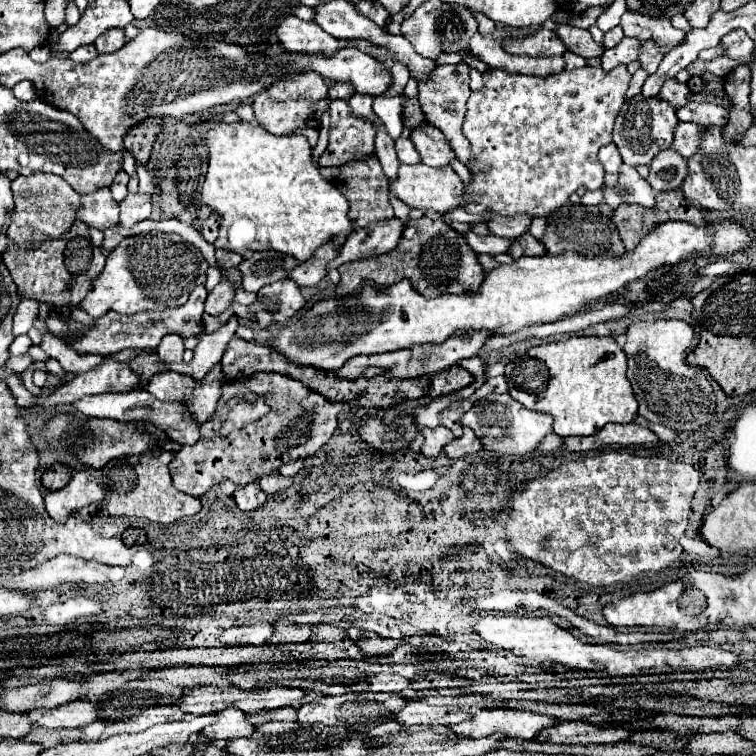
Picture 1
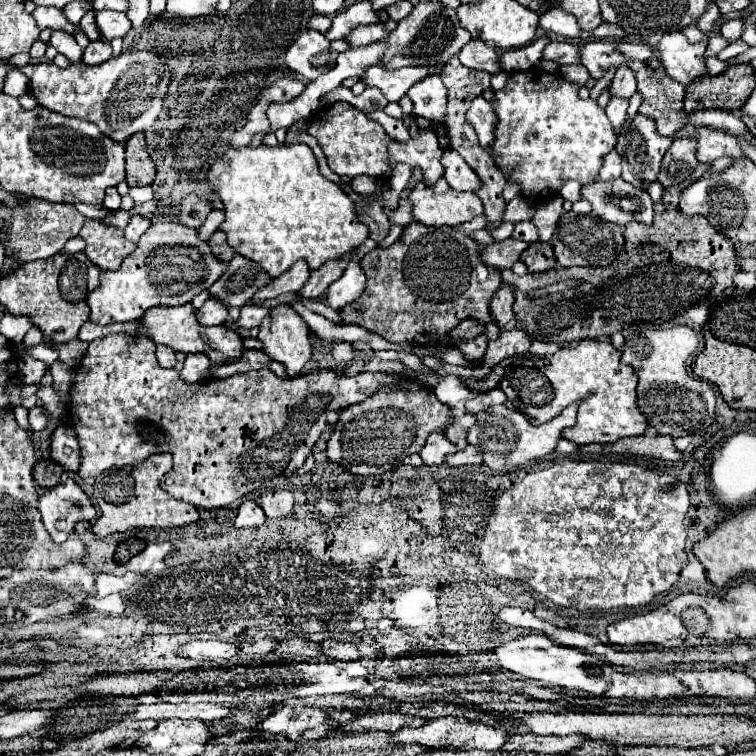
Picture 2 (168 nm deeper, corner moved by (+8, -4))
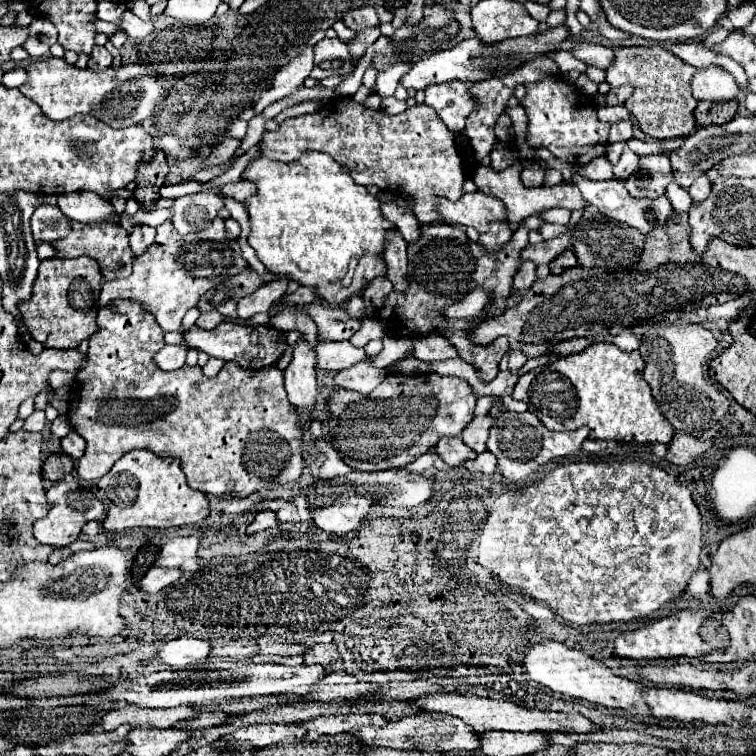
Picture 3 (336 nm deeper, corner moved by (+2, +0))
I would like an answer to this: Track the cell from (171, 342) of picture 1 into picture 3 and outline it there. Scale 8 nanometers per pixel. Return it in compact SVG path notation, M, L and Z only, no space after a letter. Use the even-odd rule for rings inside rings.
M165 345L155 355L155 363L163 371L175 371L175 369L179 369L179 367L185 365L185 357L187 357L187 349L183 345Z

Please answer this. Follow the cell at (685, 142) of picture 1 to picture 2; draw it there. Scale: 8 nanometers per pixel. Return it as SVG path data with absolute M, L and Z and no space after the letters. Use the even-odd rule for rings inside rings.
M699 129L697 133L693 133L691 137L697 137L699 141L699 151L697 151L697 159L701 163L713 163L719 157L729 157L731 161L743 159L745 153L739 147L737 137L721 133L721 131L711 131L711 129Z

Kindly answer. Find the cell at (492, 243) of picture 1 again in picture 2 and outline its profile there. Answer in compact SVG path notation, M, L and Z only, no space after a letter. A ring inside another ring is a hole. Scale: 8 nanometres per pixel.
M505 239L499 243L493 243L489 247L483 249L481 259L485 261L485 265L489 267L497 267L497 269L511 269L517 261L519 255L529 247L529 243L525 241L517 241L517 239Z

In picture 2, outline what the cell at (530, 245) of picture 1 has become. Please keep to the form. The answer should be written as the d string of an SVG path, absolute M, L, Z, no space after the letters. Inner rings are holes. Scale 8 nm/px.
M531 243L529 249L521 255L521 261L533 273L543 273L543 271L553 269L557 265L555 255L553 255L553 247L549 243Z

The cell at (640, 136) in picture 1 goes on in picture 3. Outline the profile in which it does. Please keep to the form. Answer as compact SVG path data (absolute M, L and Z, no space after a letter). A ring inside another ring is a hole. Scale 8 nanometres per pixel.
M667 153L641 155L639 169L627 179L625 187L633 197L659 197L665 193L665 187L673 181L671 161Z

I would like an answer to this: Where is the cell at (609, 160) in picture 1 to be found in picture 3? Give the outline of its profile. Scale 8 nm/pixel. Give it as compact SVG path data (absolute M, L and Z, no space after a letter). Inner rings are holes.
M625 149L617 161L617 165L613 167L613 173L621 179L627 179L631 173L635 173L639 167L639 157L631 151L631 149Z

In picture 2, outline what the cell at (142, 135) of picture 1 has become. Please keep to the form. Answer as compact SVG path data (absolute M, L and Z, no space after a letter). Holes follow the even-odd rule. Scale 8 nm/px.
M143 133L129 137L125 153L127 153L127 185L129 187L151 185L155 179L155 163L149 159Z

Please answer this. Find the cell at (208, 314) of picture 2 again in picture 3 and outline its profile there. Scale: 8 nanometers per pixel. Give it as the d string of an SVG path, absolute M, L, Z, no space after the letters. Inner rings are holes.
M209 311L209 313L201 313L199 319L197 319L197 327L201 329L215 329L219 323L223 323L225 317L221 313L215 313L215 311Z

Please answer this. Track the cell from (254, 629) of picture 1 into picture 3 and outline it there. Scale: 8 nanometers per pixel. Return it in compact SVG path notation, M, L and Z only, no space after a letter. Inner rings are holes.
M193 637L173 639L159 651L159 657L173 669L183 669L187 665L189 667L201 665L209 655L211 655L211 643Z

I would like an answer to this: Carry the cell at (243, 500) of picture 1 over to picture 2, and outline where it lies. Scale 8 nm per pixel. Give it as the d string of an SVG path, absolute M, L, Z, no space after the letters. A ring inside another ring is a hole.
M243 501L237 511L235 527L259 527L263 525L263 521L265 521L263 509L255 501Z

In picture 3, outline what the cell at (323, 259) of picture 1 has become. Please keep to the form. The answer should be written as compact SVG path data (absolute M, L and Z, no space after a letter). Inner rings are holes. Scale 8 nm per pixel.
M281 277L281 279L261 285L255 293L243 297L243 301L239 301L239 305L237 305L237 317L249 319L255 313L265 313L271 303L279 301L285 295L287 283L289 283L289 279Z

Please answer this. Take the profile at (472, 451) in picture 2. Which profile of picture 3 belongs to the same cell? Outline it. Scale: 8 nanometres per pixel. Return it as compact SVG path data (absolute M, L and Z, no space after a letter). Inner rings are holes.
M483 451L477 455L477 459L465 461L465 467L469 471L481 471L481 473L495 473L497 471L497 459L489 451Z

